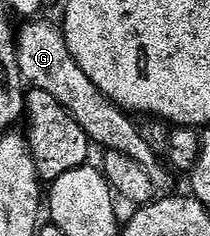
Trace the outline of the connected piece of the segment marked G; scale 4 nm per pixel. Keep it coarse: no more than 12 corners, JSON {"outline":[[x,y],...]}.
{"outline":[[62,27],[17,32],[19,69],[53,94],[92,145],[170,186],[139,124],[69,54]]}

